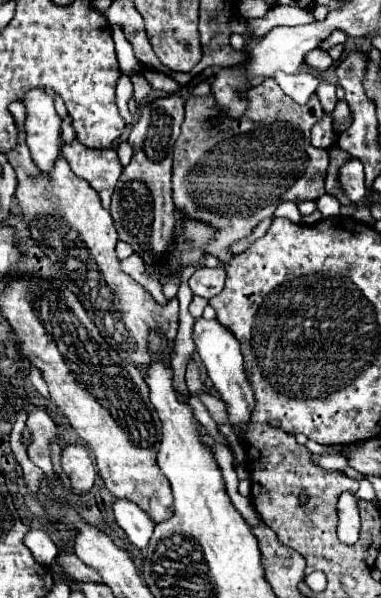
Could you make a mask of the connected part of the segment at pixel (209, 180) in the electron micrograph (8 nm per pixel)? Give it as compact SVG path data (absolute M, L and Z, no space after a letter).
M270 78L250 90L250 108L246 108L246 112L238 120L228 120L226 124L222 124L222 128L202 128L210 112L214 112L214 96L190 96L186 100L182 134L178 136L174 146L172 198L180 216L208 220L208 224L214 224L214 228L218 228L218 236L210 240L210 248L206 248L206 252L222 258L222 262L228 262L232 258L232 254L228 254L228 246L240 238L246 238L264 218L272 218L278 204L318 200L326 192L324 178L330 156L328 150L314 148L310 144L310 128L324 114L316 94L312 94L310 100L300 106L290 96L286 96L282 88Z

